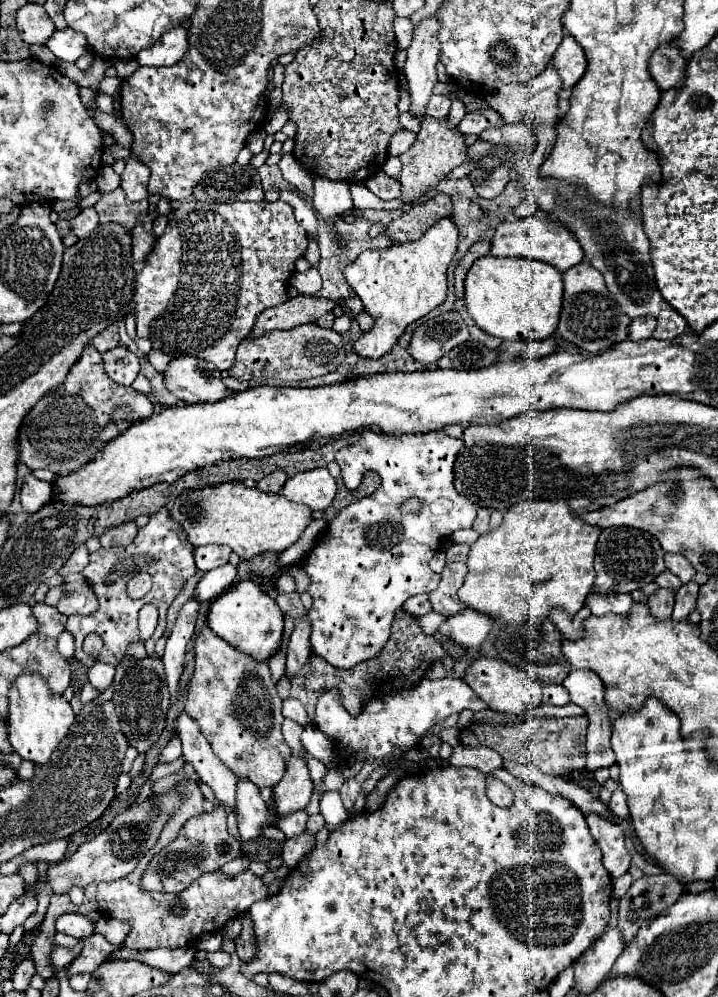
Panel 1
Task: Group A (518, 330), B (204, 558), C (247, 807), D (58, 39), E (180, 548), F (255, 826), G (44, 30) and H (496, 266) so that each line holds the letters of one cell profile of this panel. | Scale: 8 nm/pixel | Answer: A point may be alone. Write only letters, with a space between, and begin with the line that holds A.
A H
B
C F
D
E
G

